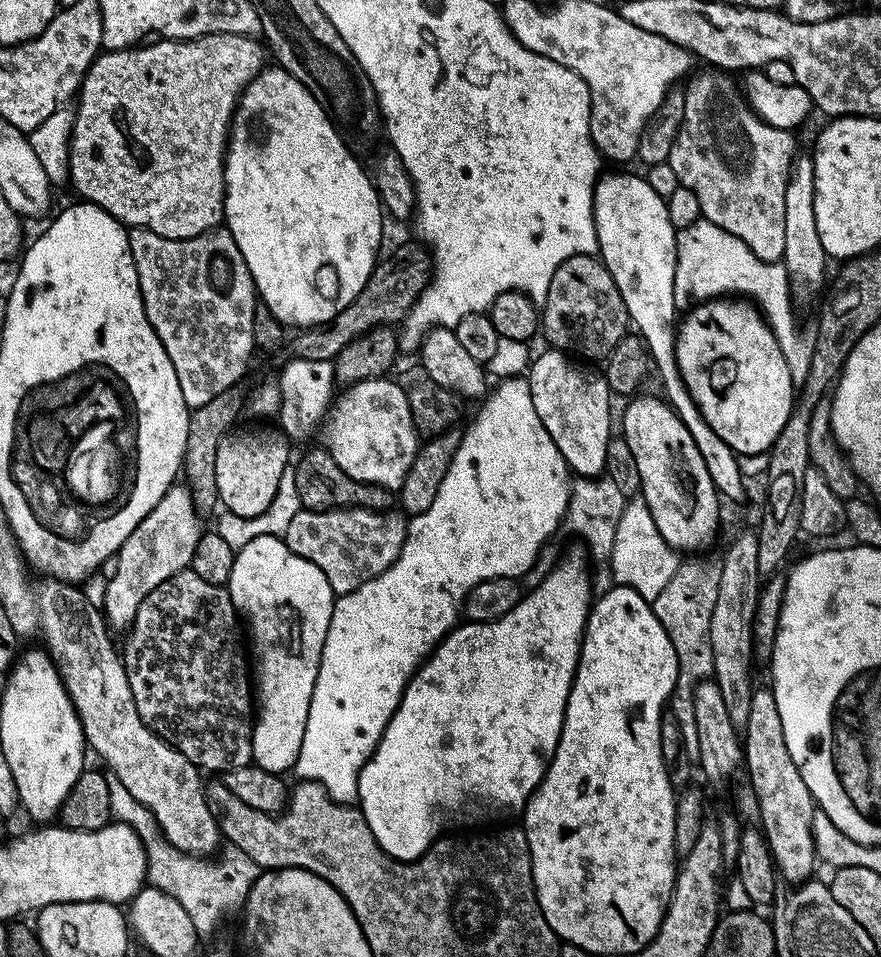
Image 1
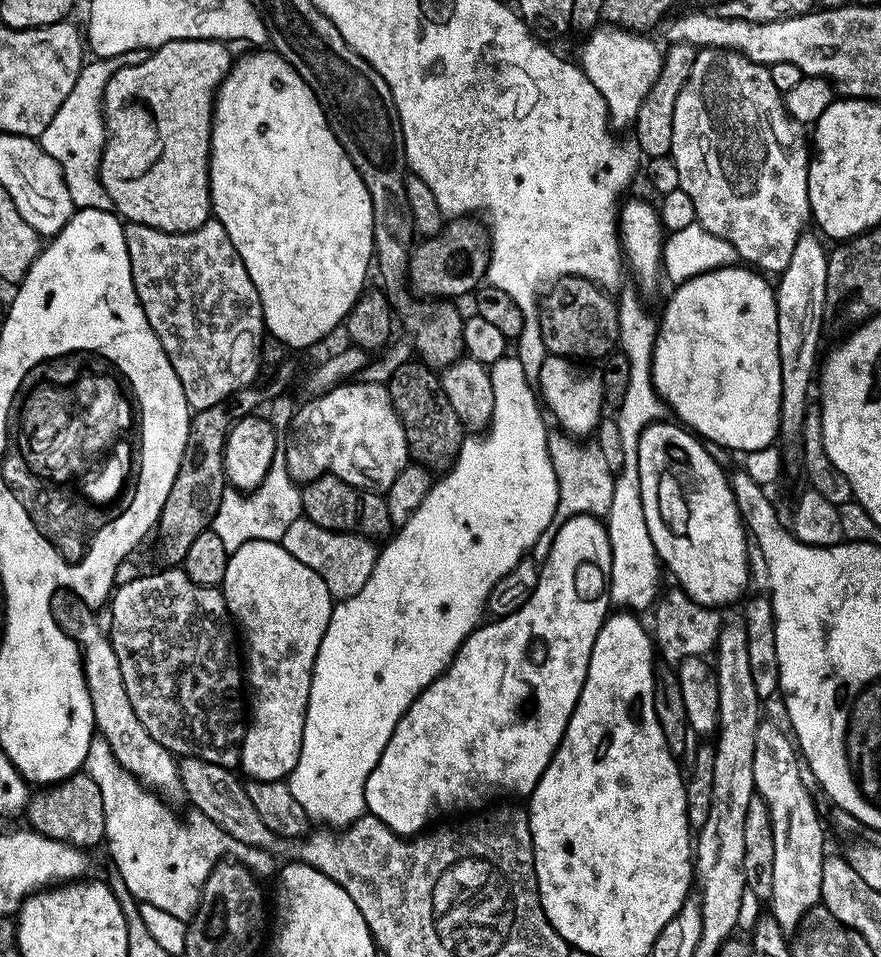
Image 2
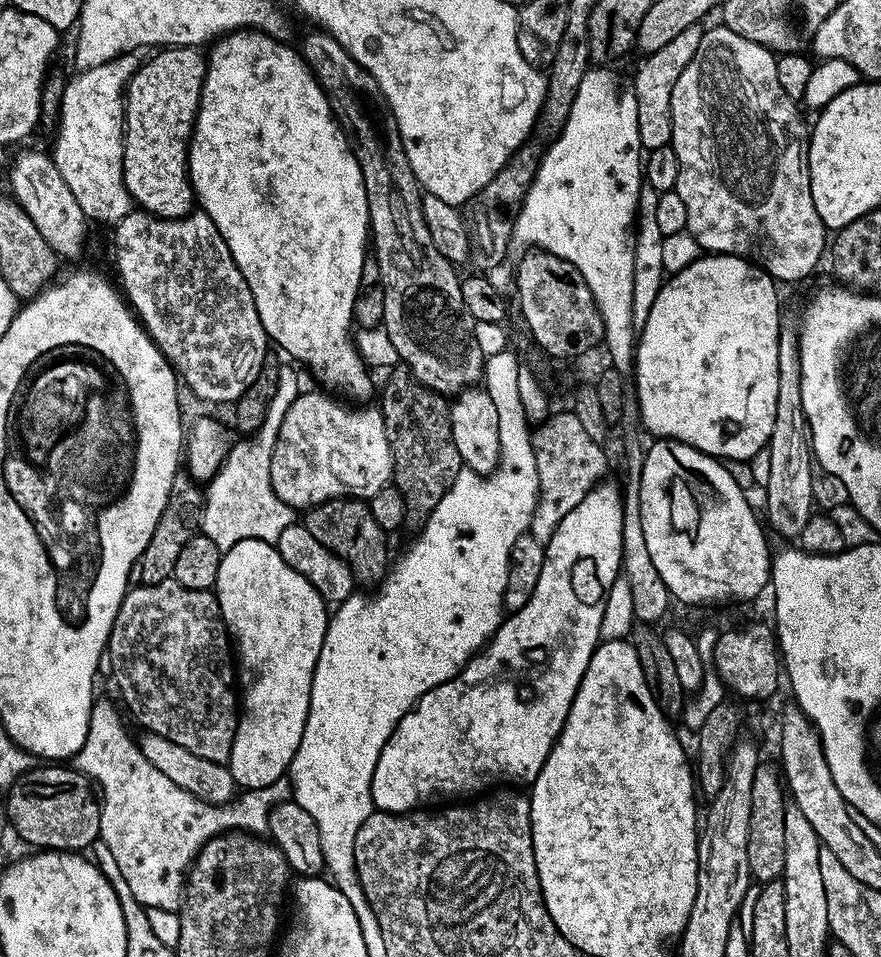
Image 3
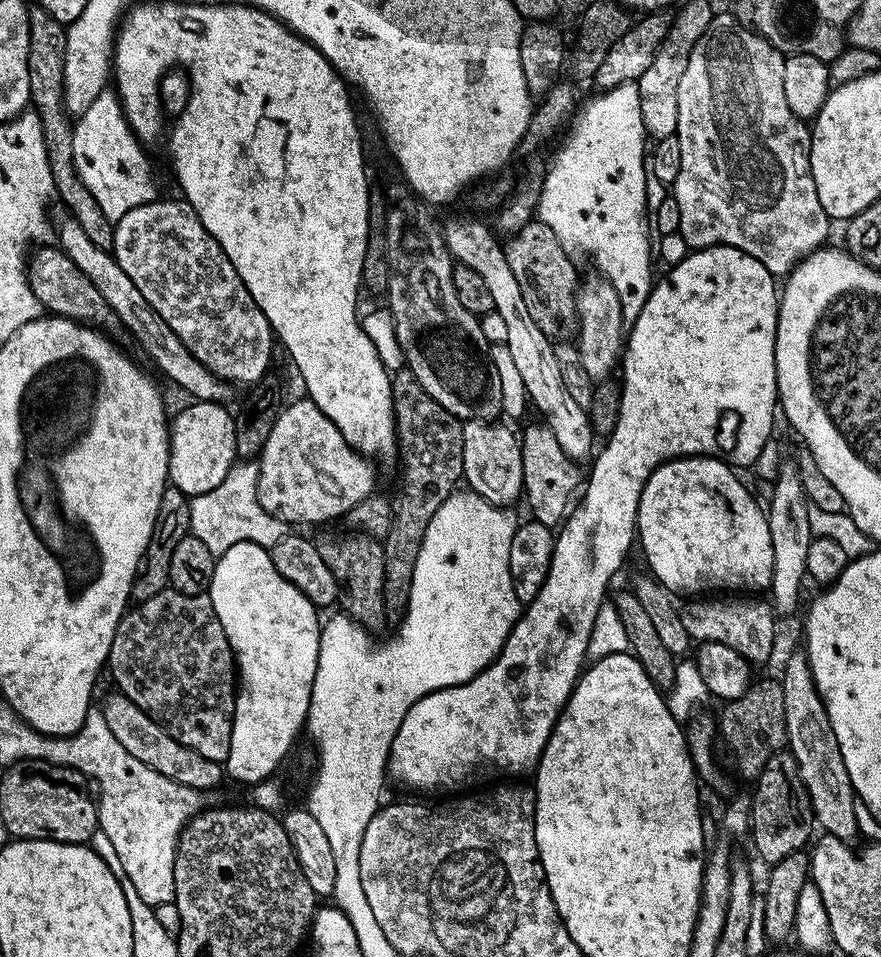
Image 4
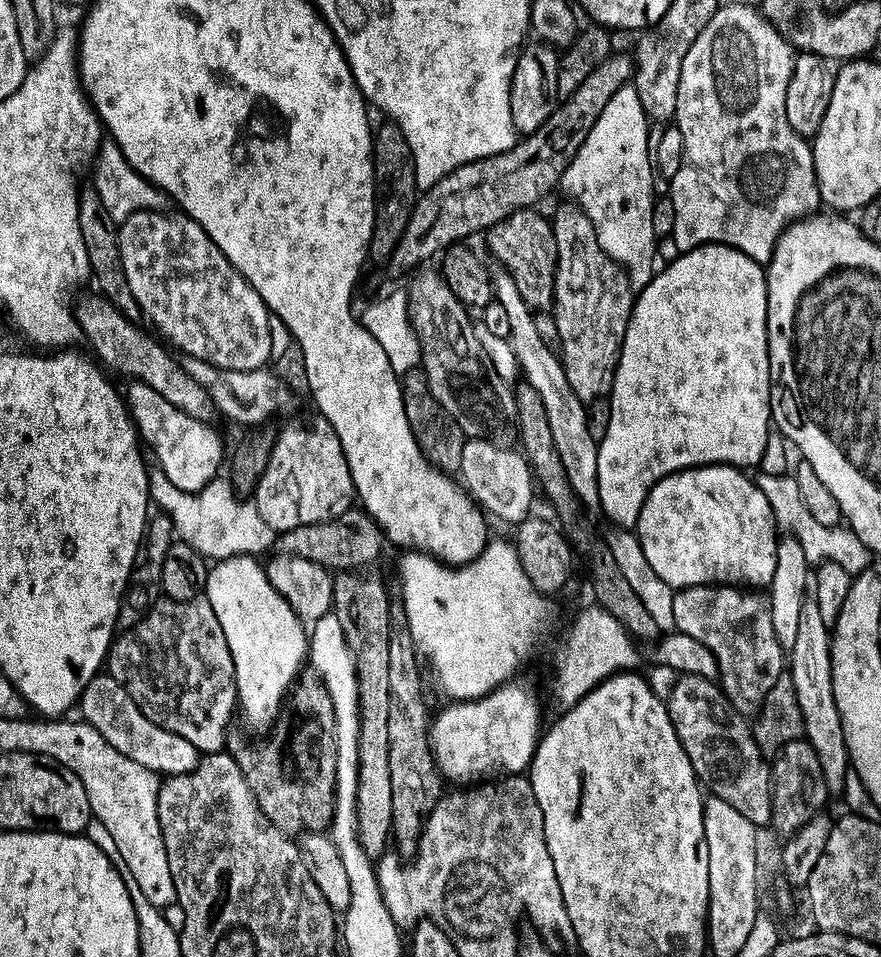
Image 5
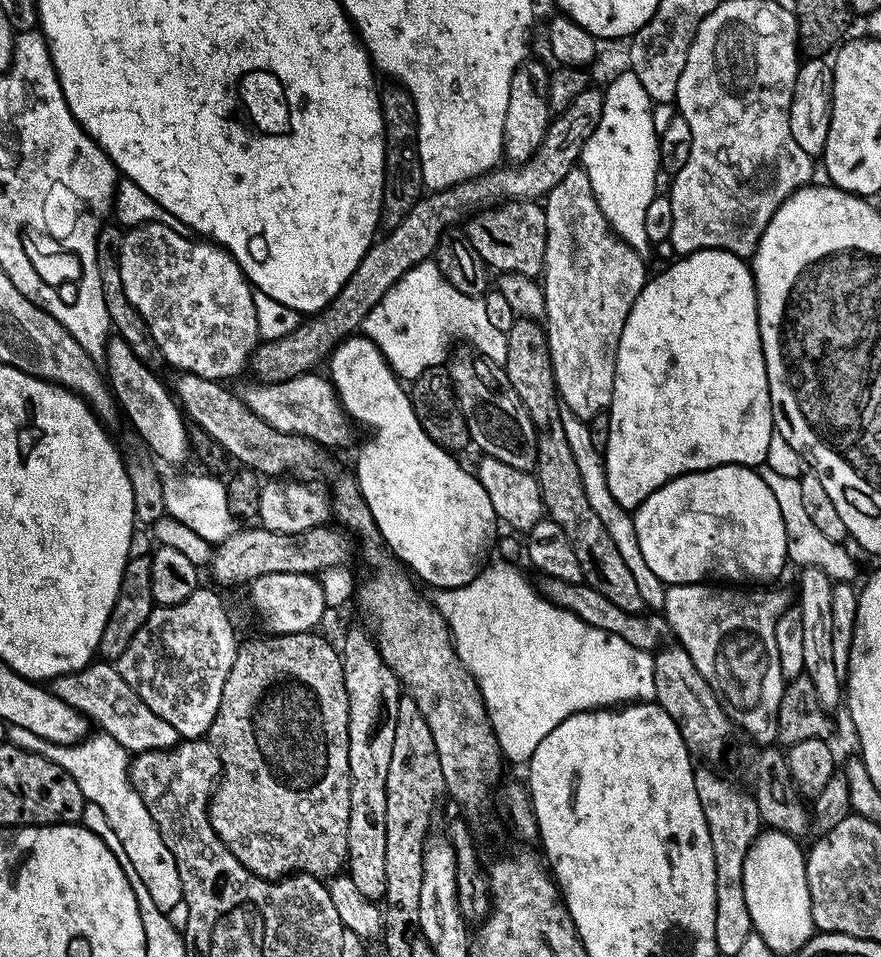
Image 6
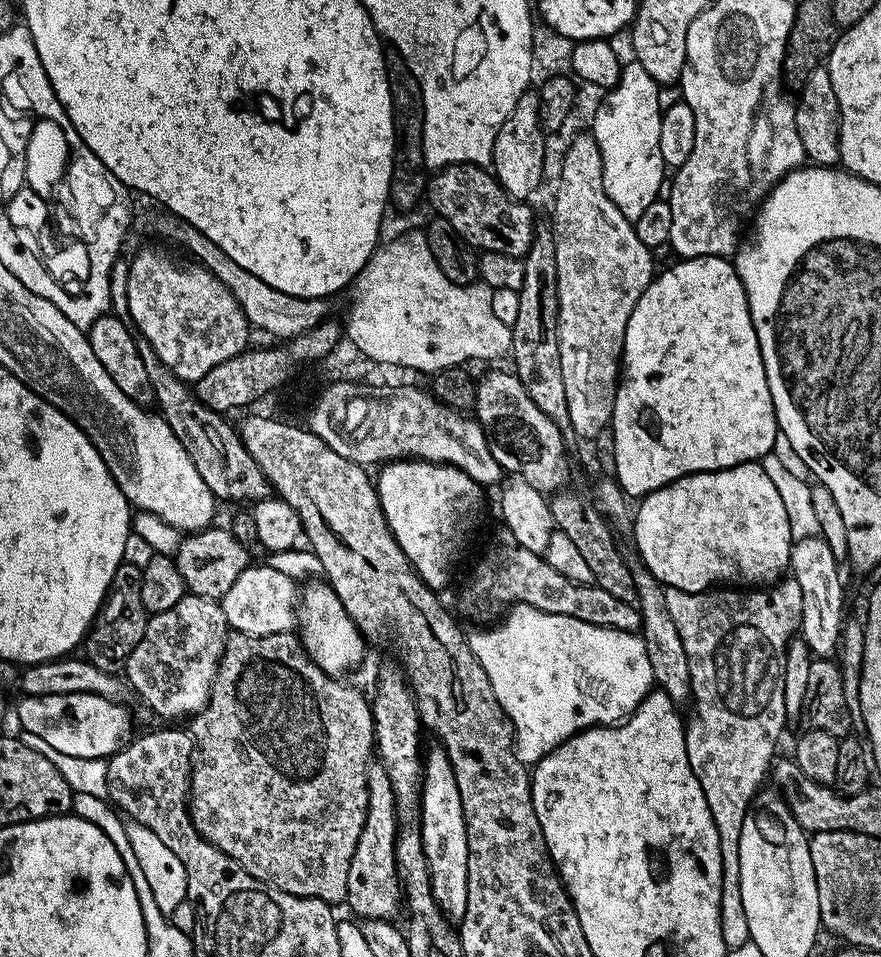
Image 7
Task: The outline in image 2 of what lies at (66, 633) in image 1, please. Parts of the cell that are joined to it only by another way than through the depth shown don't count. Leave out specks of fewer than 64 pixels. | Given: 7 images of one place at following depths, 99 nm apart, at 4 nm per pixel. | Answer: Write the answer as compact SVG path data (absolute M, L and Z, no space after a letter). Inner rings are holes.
M61 598L57 599L54 606L56 621L81 648L84 676L87 679L87 690L90 694L91 709L94 710L97 733L103 736L110 750L114 750L114 758L118 758L120 765L130 770L130 774L144 781L145 785L159 790L165 797L176 795L179 797L184 787L180 781L177 757L166 751L158 742L154 742L154 738L146 734L146 726L138 722L138 714L134 714L130 698L127 697L126 686L122 681L122 670L119 669L112 641L108 638L103 625L100 626L96 620L95 611L75 598Z

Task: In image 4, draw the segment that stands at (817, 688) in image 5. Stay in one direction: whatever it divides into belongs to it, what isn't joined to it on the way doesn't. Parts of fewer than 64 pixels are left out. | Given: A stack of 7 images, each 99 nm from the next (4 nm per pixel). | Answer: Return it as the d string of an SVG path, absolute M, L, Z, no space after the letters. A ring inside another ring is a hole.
M797 650L789 658L780 685L786 702L787 747L799 766L799 776L811 799L813 819L819 827L821 825L824 828L822 830L827 835L853 841L853 837L859 835L854 812L856 795L845 762L842 761L837 736L826 714L826 706L814 686L808 657L803 651Z

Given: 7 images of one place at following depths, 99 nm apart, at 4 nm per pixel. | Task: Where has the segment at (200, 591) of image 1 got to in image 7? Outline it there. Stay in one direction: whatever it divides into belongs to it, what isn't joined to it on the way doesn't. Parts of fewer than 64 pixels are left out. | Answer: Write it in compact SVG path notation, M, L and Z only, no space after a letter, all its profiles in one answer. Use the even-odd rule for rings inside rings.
M184 595L170 610L149 615L142 642L134 646L126 665L131 691L133 688L160 716L195 716L208 704L229 635L226 614L219 602Z

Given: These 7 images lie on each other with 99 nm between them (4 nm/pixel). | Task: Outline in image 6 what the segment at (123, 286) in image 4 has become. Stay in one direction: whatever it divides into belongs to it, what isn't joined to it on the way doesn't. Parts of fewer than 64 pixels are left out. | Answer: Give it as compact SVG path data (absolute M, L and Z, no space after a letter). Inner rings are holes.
M316 375L295 376L273 384L251 382L244 389L239 389L238 395L247 408L254 410L254 414L266 422L266 426L274 426L274 430L295 436L305 436L328 450L340 448L351 438L353 425L340 407L331 379Z

